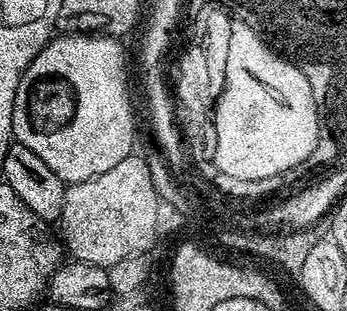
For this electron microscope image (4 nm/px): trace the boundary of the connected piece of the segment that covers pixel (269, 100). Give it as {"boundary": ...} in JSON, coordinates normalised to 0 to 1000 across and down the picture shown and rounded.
{"boundary":[[[686,84],[669,93],[666,141],[654,151],[648,286],[614,354],[620,469],[608,492],[611,518],[643,559],[700,576],[810,569],[821,550],[853,543],[899,492],[916,450],[911,334],[885,254],[870,254],[830,206],[787,190],[764,164],[758,135],[715,90]]]}

